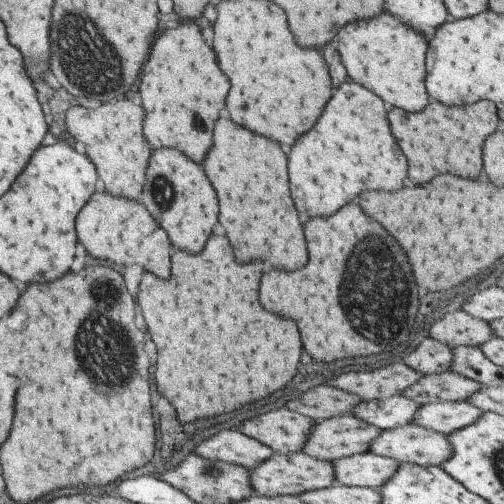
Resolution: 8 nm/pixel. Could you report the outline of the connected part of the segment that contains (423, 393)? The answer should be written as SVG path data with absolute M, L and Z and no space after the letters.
M450 370L440 374L424 375L402 395L425 405L440 401L466 401L484 387L486 386L466 375Z

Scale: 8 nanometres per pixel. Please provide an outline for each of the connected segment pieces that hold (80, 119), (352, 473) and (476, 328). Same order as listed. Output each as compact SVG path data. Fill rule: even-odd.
M120 100L116 104L102 104L98 110L70 108L64 114L64 121L70 136L84 144L84 152L94 162L98 177L105 184L106 193L138 200L142 194L142 184L148 168L150 148L142 134L144 108L132 104L130 100Z
M368 452L336 459L333 461L333 465L335 468L335 480L337 484L349 487L370 487L371 489L380 490L381 486L387 483L387 480L390 480L395 476L396 471L400 466L400 462L390 457Z
M454 311L436 321L430 328L430 338L449 344L451 347L481 347L495 336L489 321L466 311Z

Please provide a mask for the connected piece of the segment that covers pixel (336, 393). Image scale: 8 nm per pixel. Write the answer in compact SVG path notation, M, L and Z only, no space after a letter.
M327 384L309 389L296 400L288 402L286 408L319 423L337 416L352 415L362 401L361 396Z

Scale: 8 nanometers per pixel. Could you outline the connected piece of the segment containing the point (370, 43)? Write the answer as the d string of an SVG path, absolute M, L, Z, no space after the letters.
M386 12L382 16L376 16L372 20L362 20L360 24L348 24L348 28L340 30L340 56L342 62L348 68L348 76L362 84L364 88L372 90L376 96L380 96L386 104L402 108L406 112L420 112L428 106L428 94L424 88L424 76L426 76L426 68L424 68L425 56L429 50L429 43L424 35L410 28L407 24L401 22L394 15Z

